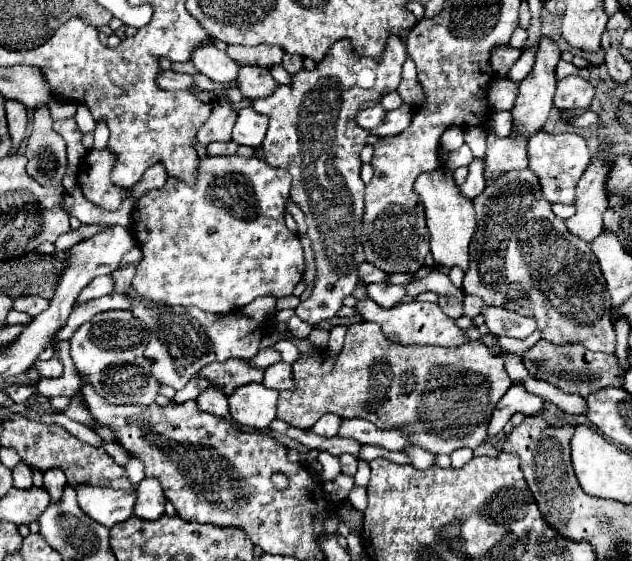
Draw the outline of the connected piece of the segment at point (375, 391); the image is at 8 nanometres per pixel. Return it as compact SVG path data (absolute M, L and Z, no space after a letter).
M362 321L350 325L346 333L346 343L336 357L314 349L312 353L302 353L296 363L292 363L294 389L280 391L278 397L278 419L288 425L310 429L324 413L336 413L338 417L360 417L374 423L378 429L404 429L412 433L412 445L428 449L436 455L450 455L454 449L470 447L476 449L488 437L488 421L500 397L512 385L504 363L500 357L492 355L488 347L480 341L468 341L460 347L432 347L432 345L396 345L394 341L384 341L380 335L372 339L368 333L372 323Z

